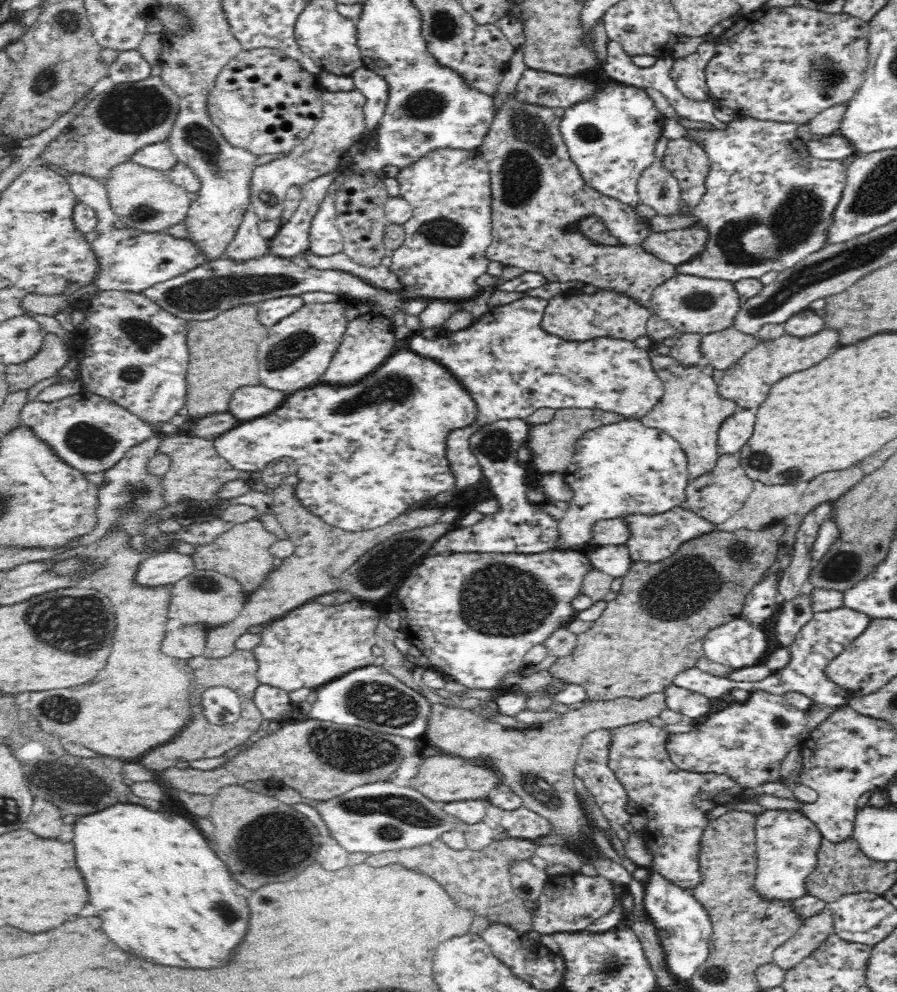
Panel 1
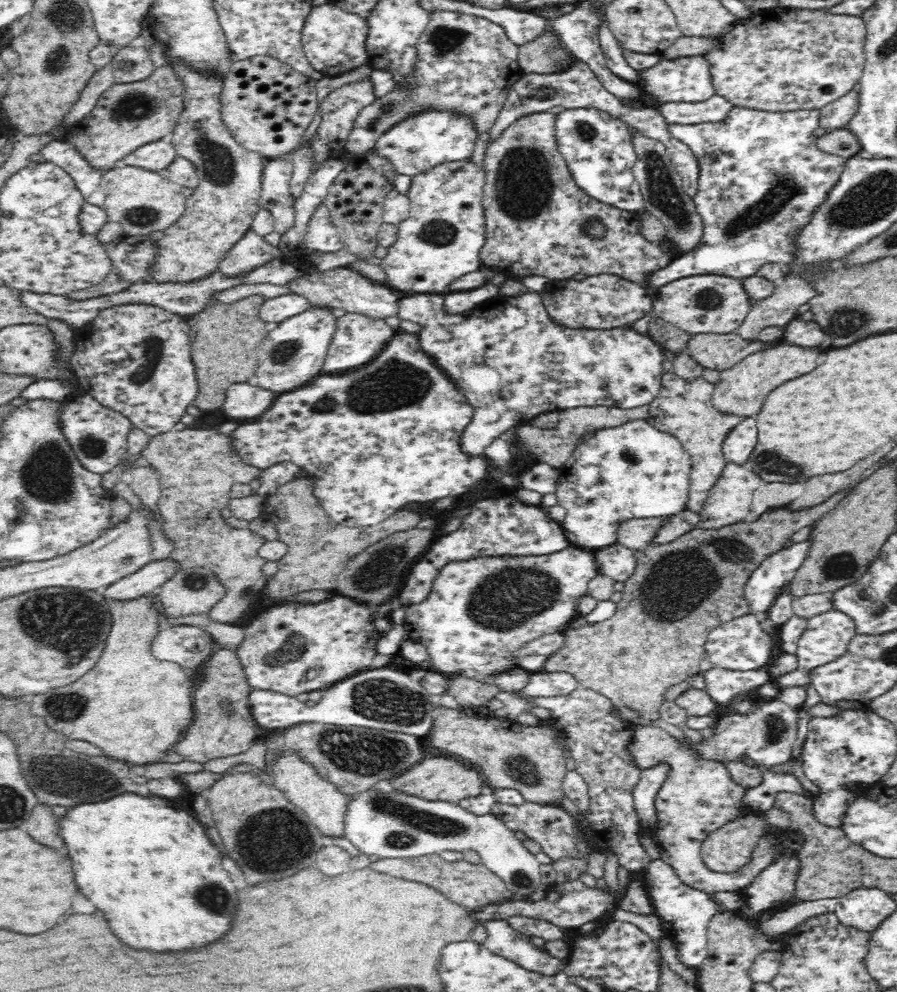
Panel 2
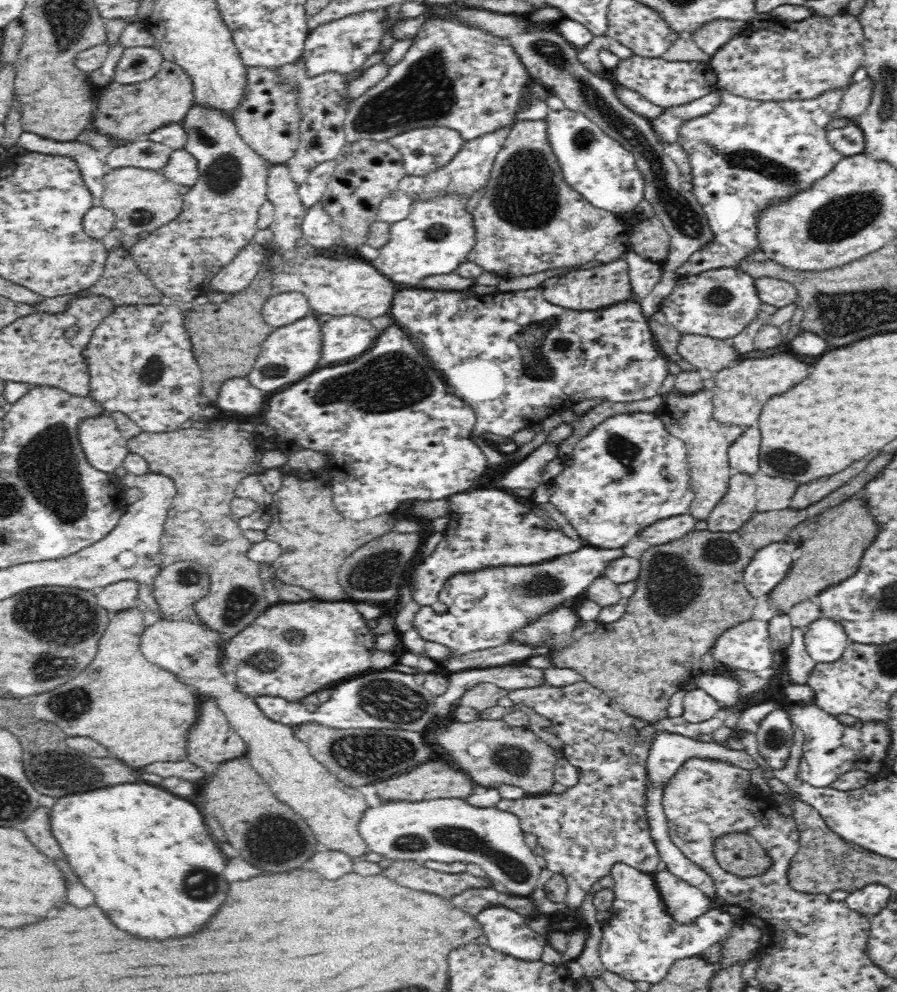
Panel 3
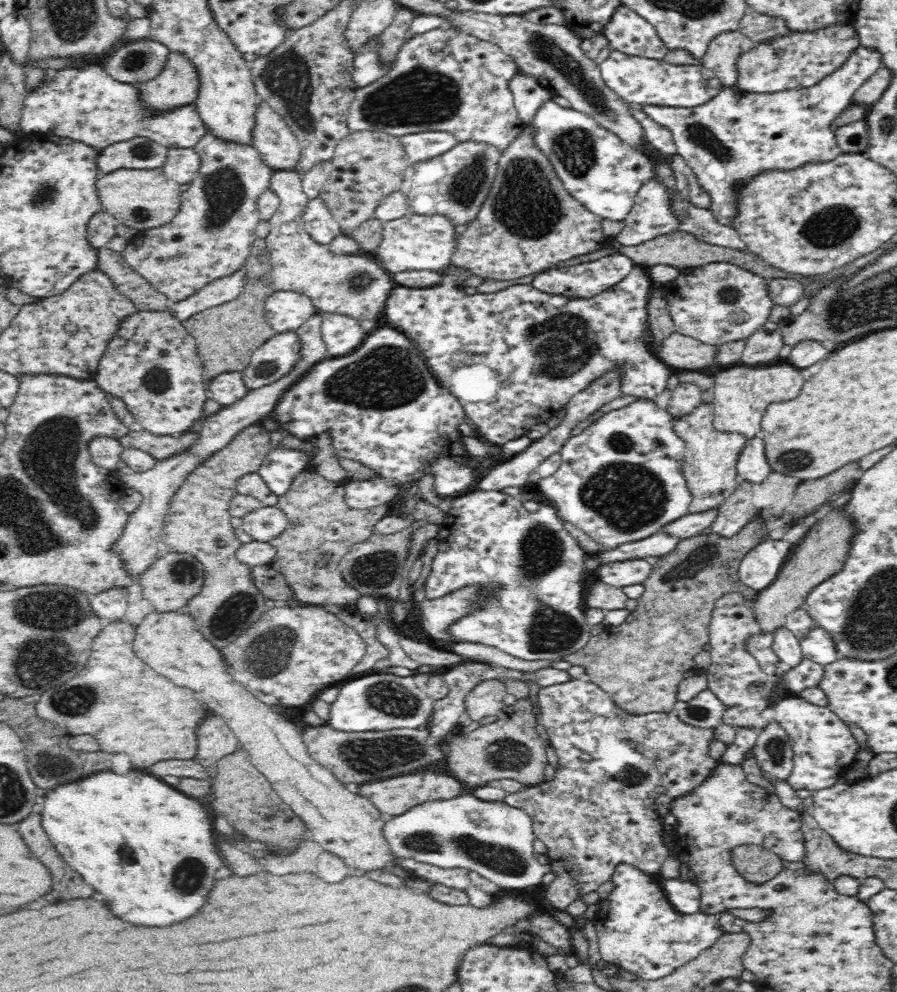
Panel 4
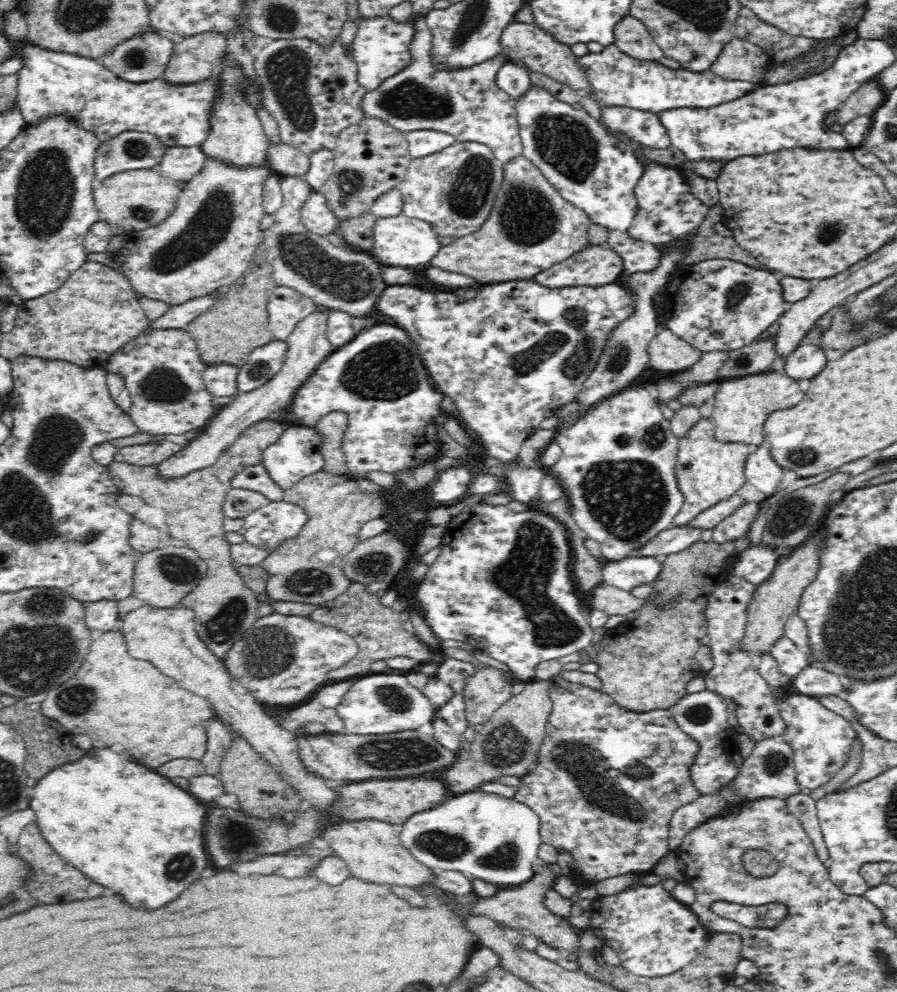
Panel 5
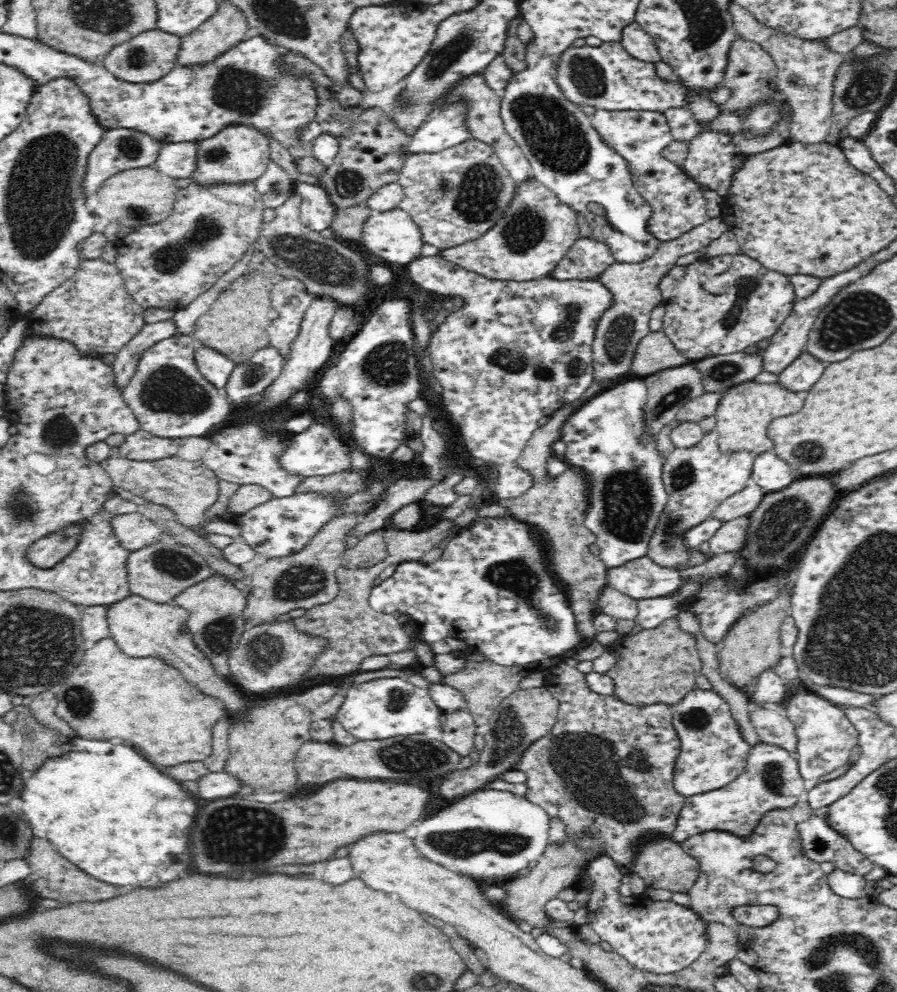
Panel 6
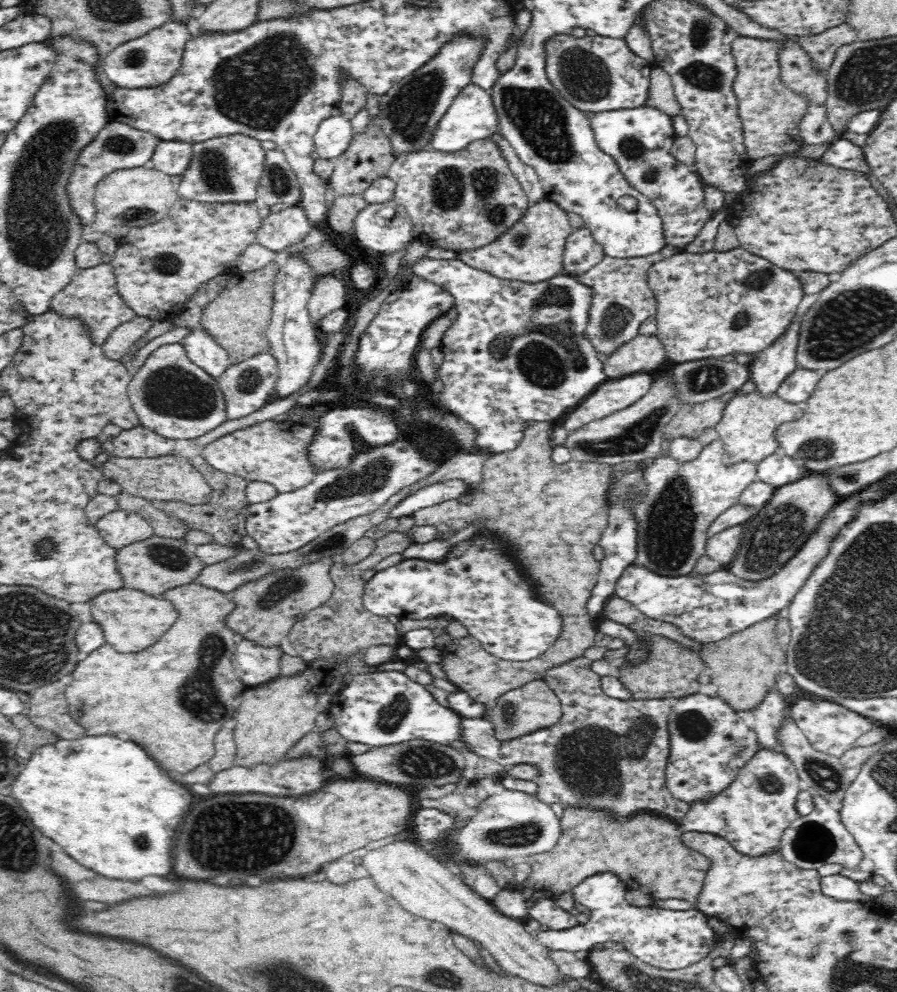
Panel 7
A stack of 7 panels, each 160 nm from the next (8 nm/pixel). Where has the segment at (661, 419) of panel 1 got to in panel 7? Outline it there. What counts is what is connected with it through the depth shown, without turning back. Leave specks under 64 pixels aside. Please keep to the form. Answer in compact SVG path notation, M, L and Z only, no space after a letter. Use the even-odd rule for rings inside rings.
M718 439L703 446L694 460L676 460L672 456L658 458L652 466L644 470L647 482L645 497L634 507L638 521L637 557L635 564L644 565L662 576L685 576L694 572L696 560L705 554L706 533L710 522L722 512L736 505L738 496L744 489L757 480L757 463L742 460L736 464L724 464L723 443Z

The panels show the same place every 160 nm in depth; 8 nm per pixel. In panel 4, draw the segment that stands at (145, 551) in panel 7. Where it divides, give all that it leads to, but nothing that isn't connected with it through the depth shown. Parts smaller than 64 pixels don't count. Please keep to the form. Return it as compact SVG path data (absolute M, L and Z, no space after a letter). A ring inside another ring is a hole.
M167 552L158 558L140 576L140 586L143 596L158 613L174 612L187 604L189 599L196 596L201 590L205 579L203 564L196 555L182 552Z

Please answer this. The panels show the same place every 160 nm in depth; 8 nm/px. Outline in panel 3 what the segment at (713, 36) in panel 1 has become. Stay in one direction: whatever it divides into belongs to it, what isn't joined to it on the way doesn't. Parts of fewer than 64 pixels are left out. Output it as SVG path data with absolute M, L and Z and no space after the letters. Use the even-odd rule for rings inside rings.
M634 55L621 60L614 70L608 72L613 82L638 93L652 104L664 108L697 101L700 97L718 90L717 76L709 63L696 60L670 62L660 58L646 58Z

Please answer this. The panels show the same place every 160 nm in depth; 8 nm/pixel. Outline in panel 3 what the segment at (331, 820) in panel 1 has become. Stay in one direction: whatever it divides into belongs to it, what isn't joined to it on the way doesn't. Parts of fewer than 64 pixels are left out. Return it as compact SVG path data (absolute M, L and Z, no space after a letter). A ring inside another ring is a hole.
M465 799L380 800L380 806L362 812L356 826L369 851L390 860L474 862L491 880L504 884L512 895L530 896L539 887L542 867L535 852L524 843L524 831L514 814L495 806L476 808Z

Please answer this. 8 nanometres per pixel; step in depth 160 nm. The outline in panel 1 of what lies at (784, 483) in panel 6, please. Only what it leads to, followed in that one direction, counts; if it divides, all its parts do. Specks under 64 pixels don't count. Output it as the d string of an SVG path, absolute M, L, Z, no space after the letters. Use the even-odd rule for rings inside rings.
M737 409L726 416L717 430L717 451L721 454L737 455L738 450L748 442L754 430L756 410Z

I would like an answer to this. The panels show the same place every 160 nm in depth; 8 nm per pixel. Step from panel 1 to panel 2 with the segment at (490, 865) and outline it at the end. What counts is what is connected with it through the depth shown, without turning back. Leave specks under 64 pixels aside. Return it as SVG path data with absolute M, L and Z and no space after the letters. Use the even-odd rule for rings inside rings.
M440 853L424 854L409 858L385 858L378 859L370 864L371 868L378 872L388 872L392 876L400 876L411 881L424 882L436 890L440 890L446 898L454 900L456 904L462 904L470 908L470 912L482 910L488 905L499 905L504 901L512 900L512 892L506 886L506 883L496 876L483 861L478 864L463 860L454 863L446 862L441 858ZM406 866L406 868L404 868ZM462 888L462 892L458 892Z

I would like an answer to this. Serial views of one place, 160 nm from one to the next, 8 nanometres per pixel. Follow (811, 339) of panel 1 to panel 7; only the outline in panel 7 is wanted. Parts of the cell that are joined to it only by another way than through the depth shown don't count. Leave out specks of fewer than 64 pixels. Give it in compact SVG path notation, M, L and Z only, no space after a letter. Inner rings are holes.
M757 388L751 392L742 390L731 394L720 422L715 429L723 443L724 464L736 464L742 460L759 463L767 456L779 453L779 446L775 433L778 426L786 422L798 420L806 409L806 402L788 402L775 394L762 394Z

